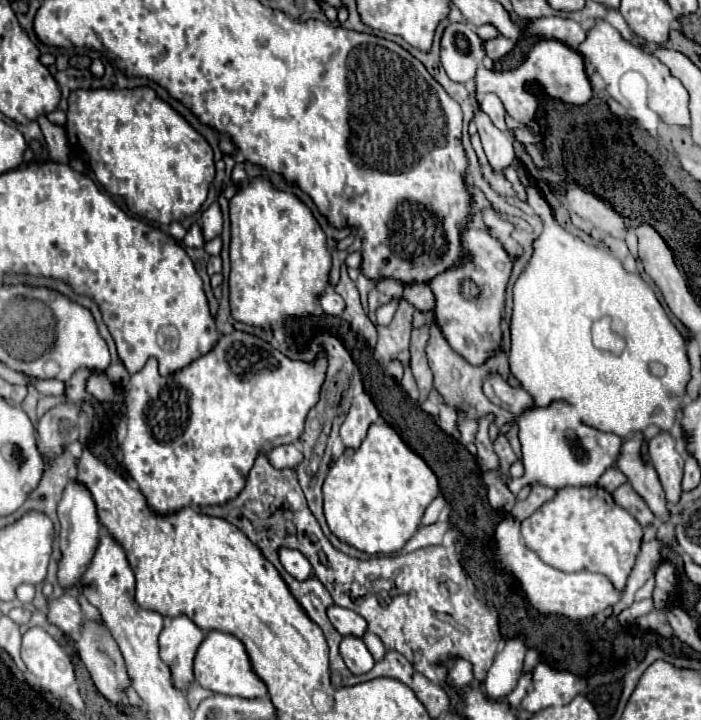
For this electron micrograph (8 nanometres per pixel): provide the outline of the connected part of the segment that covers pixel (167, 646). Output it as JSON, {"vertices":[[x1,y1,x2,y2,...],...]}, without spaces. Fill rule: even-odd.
{"vertices":[[186,615,170,619,160,633,160,657,170,665,176,687,184,691,194,681,194,653,204,637,204,631,198,629]]}

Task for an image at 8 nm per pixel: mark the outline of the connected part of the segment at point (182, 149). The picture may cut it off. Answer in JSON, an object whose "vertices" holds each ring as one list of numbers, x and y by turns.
{"vertices":[[148,85,144,87,134,87,134,89,76,89,70,93,68,97,68,121,66,121,66,135,68,135,68,143,70,143,70,149,94,171,98,183,110,193,110,195,120,195,124,197,128,209,144,219,152,219,152,221,158,221,158,223,172,223,172,221,182,221,184,217,190,217,194,215,200,205,206,201,206,195,208,195,208,187,214,179,214,155,212,155,212,147,208,145,208,141,178,113,174,111,166,101,162,101,156,91]]}

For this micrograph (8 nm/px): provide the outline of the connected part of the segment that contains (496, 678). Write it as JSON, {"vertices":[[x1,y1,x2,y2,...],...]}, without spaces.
{"vertices":[[516,635,506,641,504,649,496,655,496,661,484,681,484,689,490,699,504,699,514,689,524,665,524,655,524,635]]}

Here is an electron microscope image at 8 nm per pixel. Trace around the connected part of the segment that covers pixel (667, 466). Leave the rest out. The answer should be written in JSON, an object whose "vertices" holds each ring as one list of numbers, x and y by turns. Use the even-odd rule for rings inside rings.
{"vertices":[[658,433,650,439,650,461,660,477,662,489,670,505,676,505,682,495,684,457,676,449,676,441,670,433]]}

